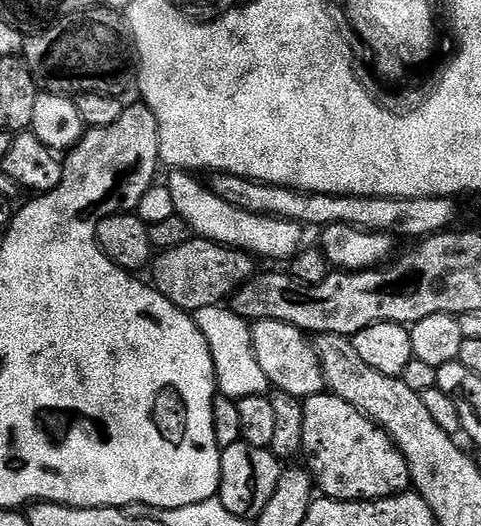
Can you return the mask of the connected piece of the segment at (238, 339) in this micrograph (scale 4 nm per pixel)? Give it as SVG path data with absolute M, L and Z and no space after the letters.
M227 309L197 311L194 312L193 318L197 329L201 329L201 333L209 345L209 353L213 357L218 394L236 401L254 395L267 395L269 384L265 373L261 373L261 367L257 365L257 359L253 353L248 320L239 315L232 315Z

